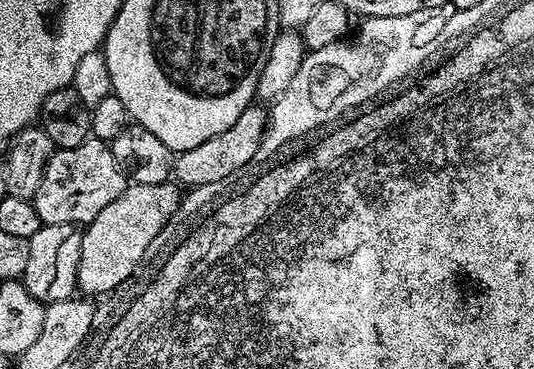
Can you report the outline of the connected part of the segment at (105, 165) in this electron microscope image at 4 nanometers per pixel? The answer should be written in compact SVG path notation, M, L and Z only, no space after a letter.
M88 138L81 146L55 151L45 166L41 186L33 201L37 214L44 224L71 223L85 226L127 189L128 179L113 158L110 143Z

